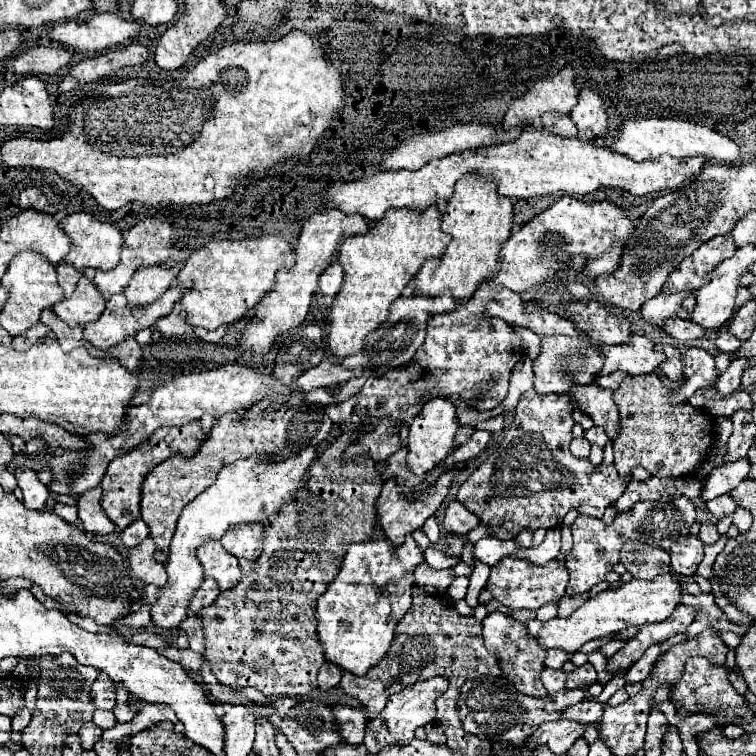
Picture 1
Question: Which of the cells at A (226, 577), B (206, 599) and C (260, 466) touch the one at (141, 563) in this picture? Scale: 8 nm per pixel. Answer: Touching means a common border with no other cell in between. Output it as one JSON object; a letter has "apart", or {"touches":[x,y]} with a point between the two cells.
{"A":"apart","B":"apart","C":{"touches":[166,577]}}

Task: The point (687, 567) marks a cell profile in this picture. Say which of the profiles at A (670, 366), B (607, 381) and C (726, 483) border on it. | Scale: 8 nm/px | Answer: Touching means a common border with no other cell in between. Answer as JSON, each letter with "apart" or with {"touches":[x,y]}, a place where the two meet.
{"A":"apart","B":"apart","C":"apart"}

